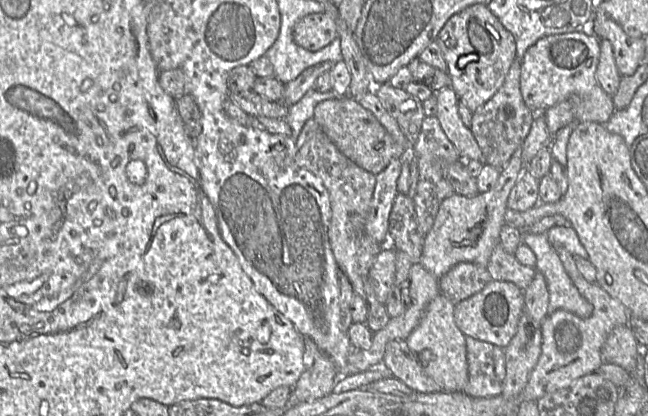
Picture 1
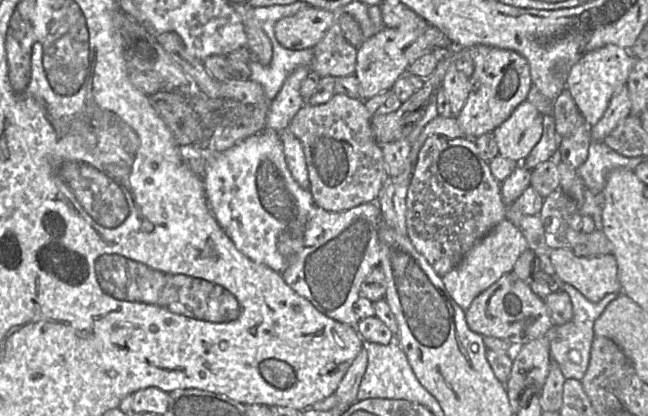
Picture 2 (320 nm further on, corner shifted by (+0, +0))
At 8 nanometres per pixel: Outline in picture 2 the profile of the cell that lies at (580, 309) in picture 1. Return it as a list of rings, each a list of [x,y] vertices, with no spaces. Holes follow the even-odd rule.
[[[563,283],[562,290],[568,294],[571,300],[573,317],[563,325],[555,325],[548,334],[550,357],[551,361],[560,368],[566,379],[581,381],[587,371],[590,361],[590,351],[594,336],[594,323],[606,307],[617,298],[619,294],[610,293],[604,296],[598,303],[592,303],[569,284]]]

